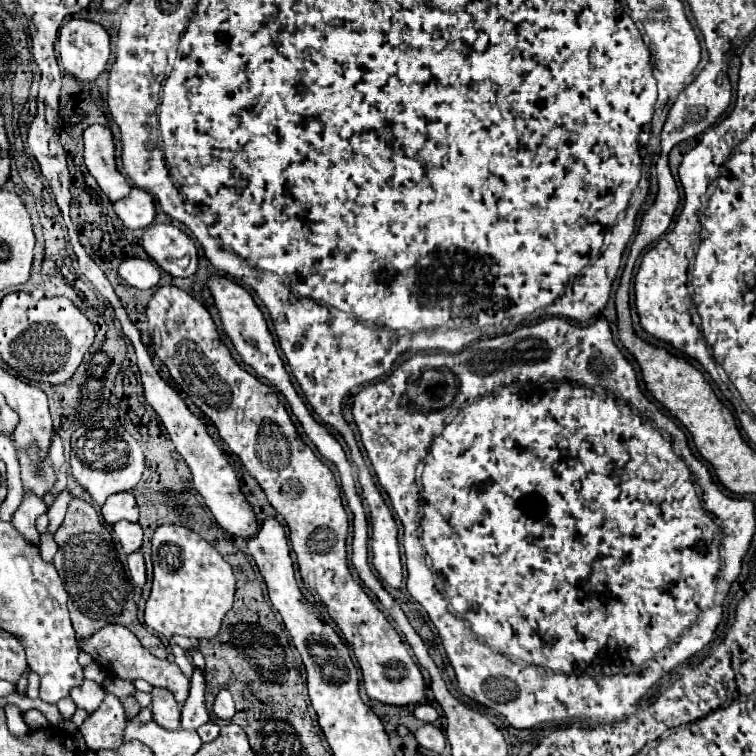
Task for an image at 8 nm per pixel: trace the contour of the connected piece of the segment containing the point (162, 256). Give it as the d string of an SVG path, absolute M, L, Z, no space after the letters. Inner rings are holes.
M155 222L155 224L147 226L145 234L143 234L143 248L169 274L173 274L173 270L175 270L171 260L183 258L185 254L191 256L191 264L185 270L177 268L179 274L175 274L175 276L193 276L197 272L197 248L195 248L193 240L171 224Z

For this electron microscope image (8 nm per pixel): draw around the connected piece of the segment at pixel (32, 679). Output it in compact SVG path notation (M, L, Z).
M29 672L29 676L27 676L25 696L29 696L29 698L39 698L39 676L37 676L35 672Z

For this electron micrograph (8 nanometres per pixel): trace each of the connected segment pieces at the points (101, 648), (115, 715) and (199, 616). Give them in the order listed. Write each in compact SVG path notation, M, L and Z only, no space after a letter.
M109 624L101 630L97 630L83 646L81 650L85 650L87 654L91 654L91 658L97 662L97 664L103 664L103 666L109 666L109 672L121 680L129 680L129 682L135 682L137 678L143 678L147 680L151 686L165 686L167 690L171 690L175 694L175 700L177 702L185 702L187 700L187 694L189 694L189 678L183 676L183 672L179 670L177 664L171 664L167 660L159 660L155 658L151 652L147 652L141 642L137 640L137 636L127 630L125 626L121 624Z
M105 692L105 700L81 726L79 732L85 738L89 750L117 750L123 744L123 732L127 724L127 712L121 700Z
M163 524L151 538L153 588L145 604L145 626L165 636L181 634L189 638L213 638L221 620L233 604L235 576L219 552L199 534L179 524Z

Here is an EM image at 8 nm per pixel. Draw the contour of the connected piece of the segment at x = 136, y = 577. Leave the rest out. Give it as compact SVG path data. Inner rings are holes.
M141 552L128 555L127 569L132 584L136 587L143 588L143 584L145 584L145 564L143 564L143 554Z

